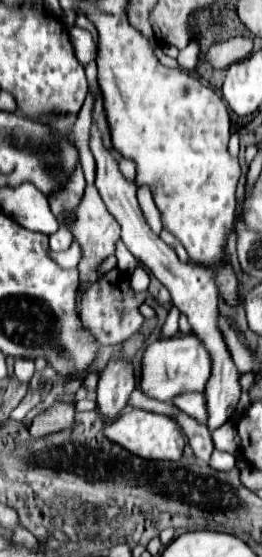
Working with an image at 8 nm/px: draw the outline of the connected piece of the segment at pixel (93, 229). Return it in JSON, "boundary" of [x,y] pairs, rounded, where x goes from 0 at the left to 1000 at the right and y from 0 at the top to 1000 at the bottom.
{"boundary":[[[332,332],[324,350],[317,350],[317,357],[309,357],[309,364],[302,364],[286,386],[294,386],[294,397],[286,397],[279,411],[271,411],[271,418],[279,418],[279,425],[302,433],[309,447],[317,447],[317,465],[309,465],[309,472],[294,478],[302,504],[309,504],[302,519],[309,519],[324,508],[355,508],[355,504],[378,501],[363,479],[370,479],[401,461],[416,461],[416,458],[439,454],[439,433],[454,429],[462,408],[454,408],[447,393],[431,393],[431,386],[416,382],[416,375],[401,372],[393,357],[378,354],[378,343],[370,343],[355,332]]]}

